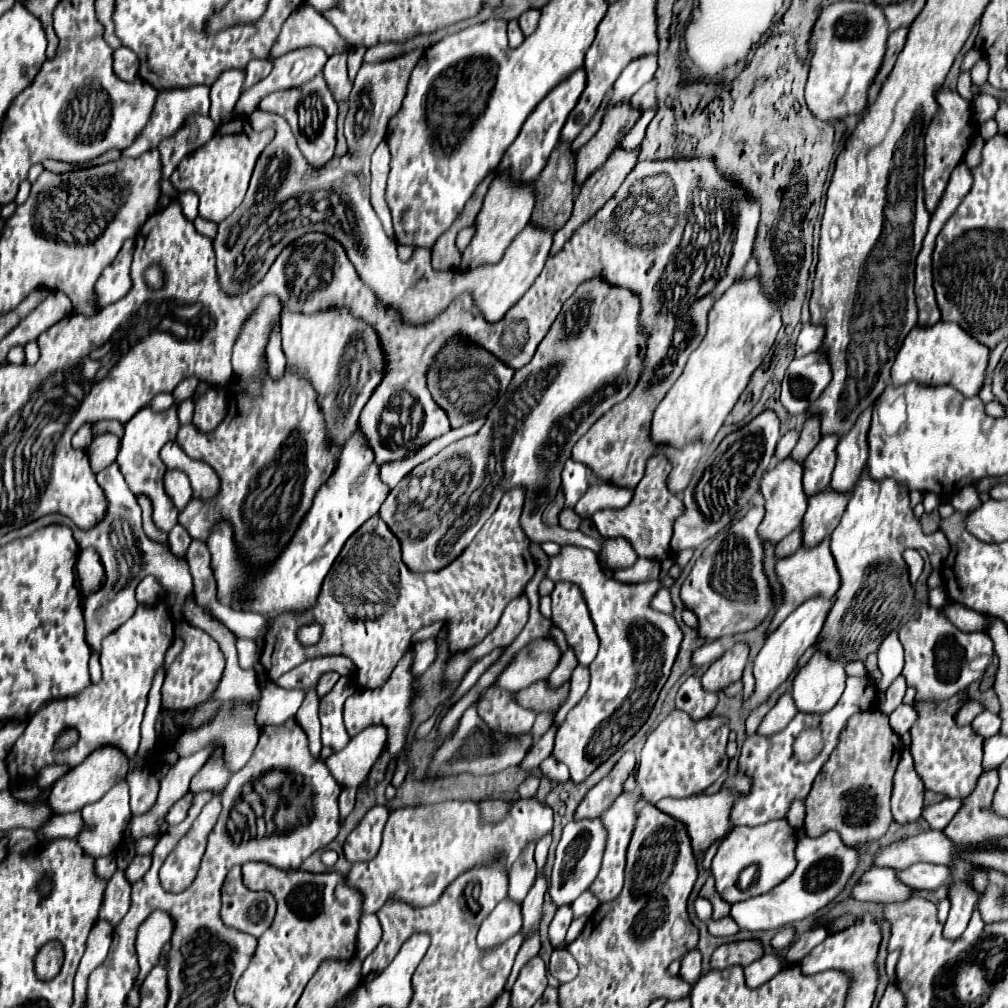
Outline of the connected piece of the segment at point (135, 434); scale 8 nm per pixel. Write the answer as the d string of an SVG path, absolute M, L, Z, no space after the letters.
M177 405L161 413L152 412L148 406L144 406L132 416L130 422L126 422L124 438L122 438L120 452L118 452L118 466L120 466L120 472L124 474L126 482L130 484L130 490L134 494L144 492L150 496L152 506L154 506L154 514L152 514L154 524L164 532L170 532L178 524L178 510L172 504L172 500L166 496L164 486L162 486L166 466L160 460L160 448L168 440L176 438L178 428L180 428L180 422L178 422Z

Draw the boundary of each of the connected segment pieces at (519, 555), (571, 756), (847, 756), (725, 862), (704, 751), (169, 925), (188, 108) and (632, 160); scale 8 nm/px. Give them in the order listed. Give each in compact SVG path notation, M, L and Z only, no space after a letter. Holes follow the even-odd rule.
M522 488L506 492L498 510L482 526L472 544L452 564L430 574L414 574L406 568L400 558L400 542L394 542L394 534L380 516L366 520L348 540L346 554L340 554L334 562L350 564L348 568L336 568L336 598L334 580L332 574L328 574L318 604L310 608L310 612L287 612L275 619L266 635L262 657L270 656L269 678L277 680L308 658L342 654L362 672L362 678L356 678L360 688L380 688L410 648L412 636L420 628L436 622L444 626L452 652L480 644L484 636L496 628L508 602L524 592L536 572L536 560L528 552L530 540L518 524L522 504ZM308 624L322 626L322 636L312 646L300 644L296 636L296 632Z
M564 544L560 554L550 558L546 576L552 582L572 582L582 588L600 638L598 656L590 664L590 688L558 728L552 752L570 768L570 780L582 782L646 722L676 660L682 630L672 616L650 608L650 598L660 588L658 580L624 584L608 578L590 548ZM598 712L610 712L610 716L598 716Z
M874 708L848 718L840 732L838 746L816 776L806 798L806 834L814 838L828 830L836 830L842 836L842 842L850 846L880 840L894 822L890 798L900 754L902 740L892 730L884 712Z
M782 818L782 820L770 820L766 824L760 826L736 826L732 828L732 832L724 838L724 842L720 844L714 860L712 860L712 876L716 878L716 890L718 894L730 902L742 902L746 898L754 898L758 894L766 894L772 888L776 888L782 880L786 880L798 860L796 860L796 830ZM748 866L756 866L754 878L748 884L748 888L740 888L740 874L748 868Z
M672 710L658 728L648 736L640 760L636 782L642 796L656 804L660 798L688 798L702 792L712 782L716 782L728 768L726 742L728 742L728 718L706 716L702 720L692 720L682 710Z
M162 910L152 912L146 918L146 922L138 928L136 948L138 948L138 956L140 956L140 970L134 986L141 984L146 978L146 974L150 972L150 968L154 968L158 964L162 948L166 946L166 942L172 936L172 928L174 928L172 918Z
M190 86L190 88L182 88L182 90L160 92L158 98L156 98L156 104L152 108L152 114L148 118L148 124L144 126L142 134L134 140L134 144L122 150L122 156L136 158L146 150L156 148L162 138L168 138L168 136L176 134L180 130L180 126L188 120L188 116L194 116L194 114L208 116L208 112L210 112L210 88L208 86Z
M622 148L614 150L614 154L610 156L610 160L608 160L600 170L596 170L596 172L582 184L580 194L578 194L576 200L574 200L574 210L572 210L570 220L554 234L554 244L552 244L550 254L558 254L560 248L570 240L570 236L572 236L582 224L586 224L586 222L606 204L608 198L614 196L614 192L620 188L620 184L622 184L624 178L628 176L628 172L634 168L634 164L636 164L636 154L638 154L638 150L632 150L632 152L626 152L626 150L622 150Z

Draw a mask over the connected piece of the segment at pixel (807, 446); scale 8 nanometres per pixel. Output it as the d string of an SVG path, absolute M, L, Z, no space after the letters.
M810 418L810 420L806 420L806 424L804 424L804 430L800 432L800 438L798 438L798 444L796 444L796 448L792 450L792 454L790 454L790 458L794 460L794 462L804 462L806 460L806 456L814 450L814 446L820 442L820 424L818 424L818 418Z

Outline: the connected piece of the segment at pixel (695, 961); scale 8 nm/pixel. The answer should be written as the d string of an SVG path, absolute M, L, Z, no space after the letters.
M690 950L686 952L686 956L682 958L682 966L680 966L680 978L688 984L694 984L702 974L702 954L700 950Z

